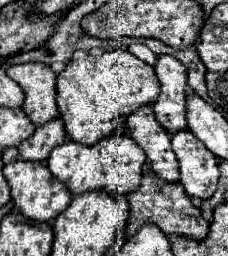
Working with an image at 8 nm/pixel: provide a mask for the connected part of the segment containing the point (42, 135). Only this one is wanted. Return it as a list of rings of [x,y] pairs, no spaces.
[[[54,118],[52,122],[38,126],[34,132],[34,138],[30,138],[28,142],[22,142],[22,146],[18,146],[22,160],[28,162],[46,162],[50,152],[66,142],[66,132],[64,132],[64,124]]]

